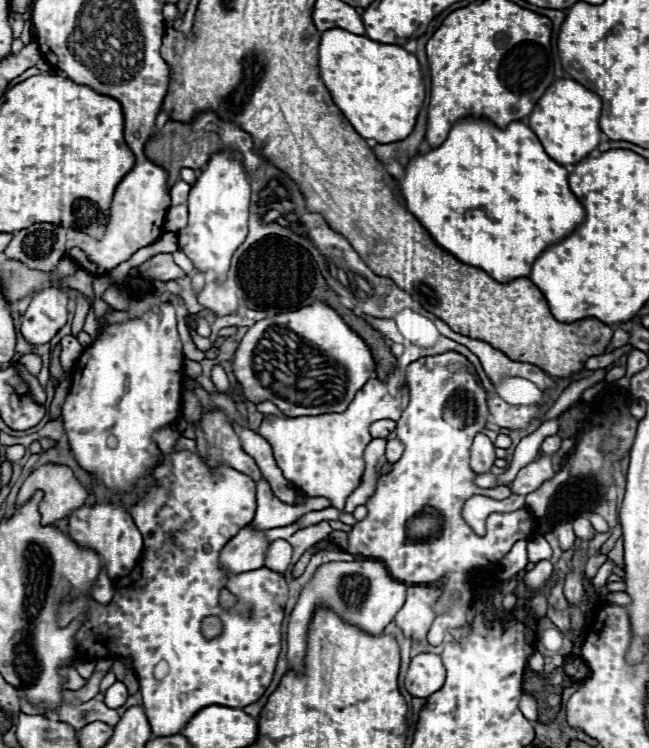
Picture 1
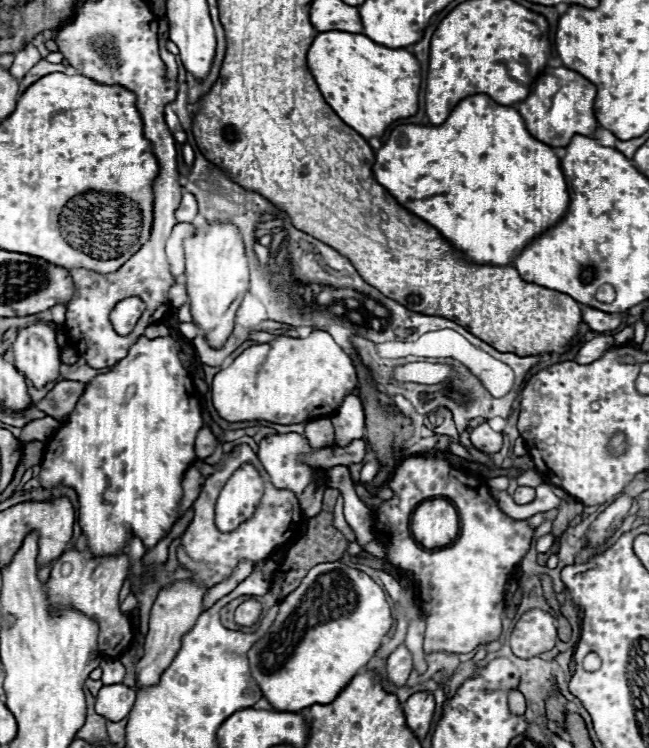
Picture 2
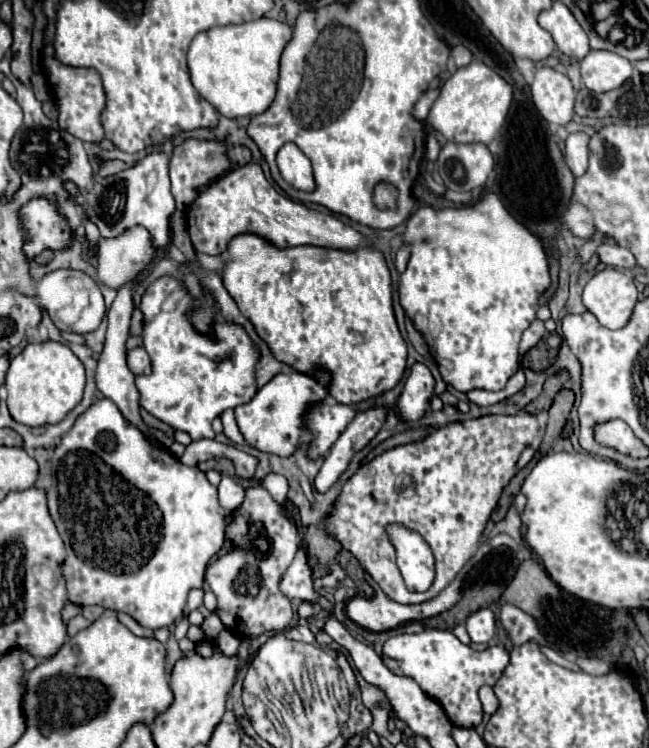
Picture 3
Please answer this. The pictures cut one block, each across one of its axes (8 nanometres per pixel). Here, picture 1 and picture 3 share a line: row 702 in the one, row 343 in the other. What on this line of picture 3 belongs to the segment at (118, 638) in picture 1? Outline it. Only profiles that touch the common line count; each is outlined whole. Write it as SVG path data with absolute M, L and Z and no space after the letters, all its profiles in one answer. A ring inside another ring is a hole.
M162 276L150 284L140 302L140 310L144 312L142 338L152 360L152 372L148 376L136 376L136 388L142 394L140 404L146 412L174 430L188 432L192 440L200 440L214 438L210 424L216 416L254 398L254 366L258 362L258 350L244 328L236 324L214 324L214 338L198 334L186 316L194 306L196 300L192 300L180 280ZM174 292L182 294L180 300L172 310L164 310L162 304Z

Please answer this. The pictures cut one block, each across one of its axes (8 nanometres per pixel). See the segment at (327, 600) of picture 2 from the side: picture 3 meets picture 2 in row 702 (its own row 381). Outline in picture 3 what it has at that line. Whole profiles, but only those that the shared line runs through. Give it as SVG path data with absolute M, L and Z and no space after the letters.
M298 372L274 376L262 390L256 392L256 396L248 404L242 404L234 410L244 440L260 452L290 456L298 446L298 438L302 434L308 434L304 428L304 416L310 408L310 402L322 402L328 396L328 384L328 372L318 372L316 378Z

